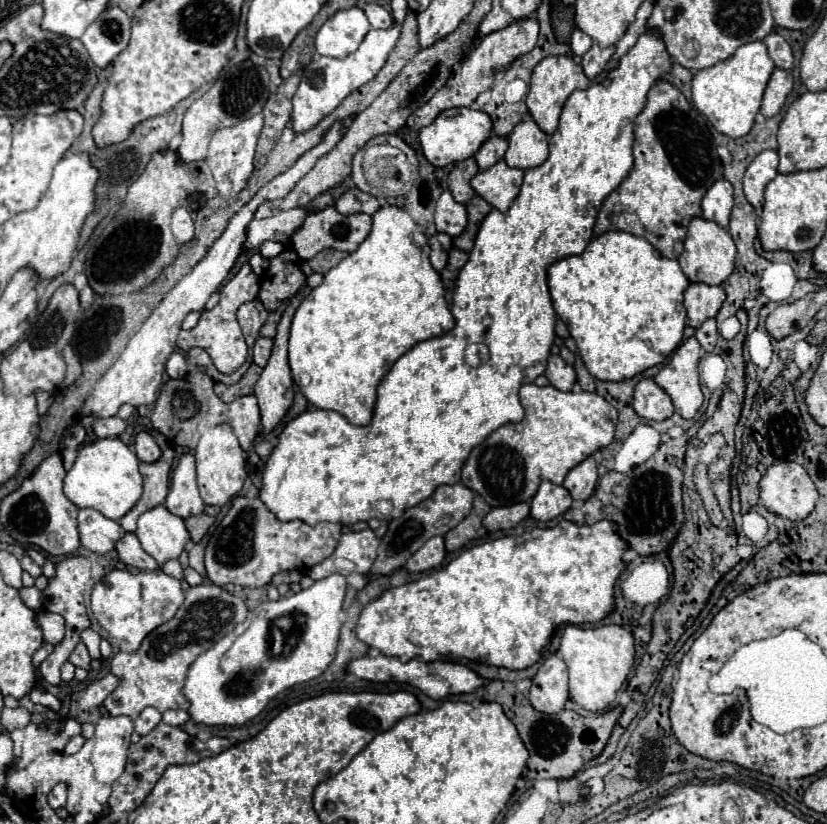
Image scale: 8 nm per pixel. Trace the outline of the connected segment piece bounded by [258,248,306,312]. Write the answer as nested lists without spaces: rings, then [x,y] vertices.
[[[288,248],[270,260],[270,266],[262,276],[258,300],[272,312],[282,300],[292,298],[304,282],[306,276],[300,270],[300,258],[292,248]]]

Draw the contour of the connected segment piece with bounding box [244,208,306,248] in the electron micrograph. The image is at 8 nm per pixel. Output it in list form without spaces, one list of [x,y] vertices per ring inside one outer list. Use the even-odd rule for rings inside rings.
[[[292,208],[292,210],[282,210],[266,220],[252,220],[248,226],[248,238],[244,248],[256,248],[266,240],[288,242],[294,230],[304,222],[304,216],[306,216],[304,208]]]

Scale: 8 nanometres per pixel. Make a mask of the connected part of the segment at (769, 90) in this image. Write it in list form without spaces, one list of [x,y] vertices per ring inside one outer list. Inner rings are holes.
[[[774,68],[768,86],[764,90],[764,100],[762,100],[762,108],[760,112],[764,116],[774,116],[780,112],[780,108],[786,102],[786,96],[792,90],[792,74],[788,70],[782,68]]]

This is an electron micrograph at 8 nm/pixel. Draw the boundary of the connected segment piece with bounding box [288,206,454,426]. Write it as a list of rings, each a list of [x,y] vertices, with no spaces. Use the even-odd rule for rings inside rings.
[[[382,206],[378,208],[378,212],[372,216],[372,230],[366,236],[366,240],[358,246],[356,252],[348,254],[336,268],[328,270],[324,274],[324,280],[320,286],[316,286],[310,296],[306,296],[302,300],[302,304],[298,306],[294,318],[292,318],[292,326],[290,326],[290,346],[288,346],[288,360],[290,360],[290,368],[292,368],[292,376],[294,382],[300,386],[302,394],[308,398],[308,402],[316,408],[324,408],[324,410],[334,410],[346,416],[346,420],[354,426],[366,426],[372,420],[372,410],[374,410],[374,400],[376,400],[376,386],[382,380],[382,376],[390,370],[390,366],[404,354],[408,352],[412,346],[416,346],[418,342],[430,340],[430,338],[438,338],[444,336],[446,332],[450,332],[454,328],[454,318],[448,310],[448,304],[444,300],[444,286],[442,280],[438,276],[438,272],[430,266],[428,260],[430,254],[430,246],[426,240],[426,234],[422,232],[422,228],[416,224],[416,220],[398,206]]]

